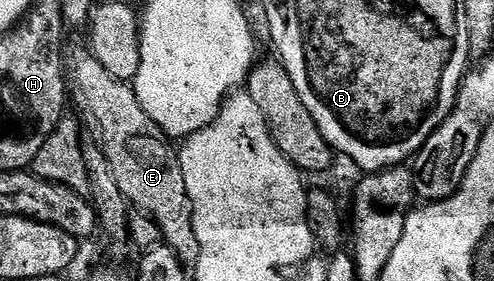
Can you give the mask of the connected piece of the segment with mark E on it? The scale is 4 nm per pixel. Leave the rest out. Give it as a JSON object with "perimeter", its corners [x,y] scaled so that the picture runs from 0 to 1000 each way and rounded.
{"perimeter":[[[170,164],[156,167],[136,196],[136,288],[144,306],[144,338],[156,349],[156,367],[196,434],[204,463],[200,505],[213,537],[217,573],[225,573],[225,616],[233,616],[233,644],[241,644],[241,673],[249,673],[255,708],[271,740],[283,744],[296,765],[310,769],[318,790],[318,822],[328,836],[332,875],[354,886],[354,900],[377,943],[397,940],[403,915],[403,858],[395,843],[395,801],[391,797],[391,733],[387,701],[379,701],[379,644],[370,644],[370,601],[360,541],[352,512],[298,416],[289,374],[281,374],[281,345],[271,324],[267,292],[225,274],[209,231],[190,203],[186,178]]]}

